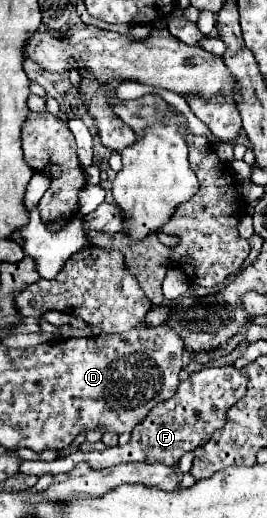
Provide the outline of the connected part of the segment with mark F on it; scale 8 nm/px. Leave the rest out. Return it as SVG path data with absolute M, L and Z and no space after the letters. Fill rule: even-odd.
M233 365L203 369L181 381L177 393L169 401L161 401L161 405L155 405L149 417L141 425L137 425L137 429L133 429L131 441L127 445L123 447L117 445L113 449L93 451L93 453L73 451L55 461L23 461L21 473L37 477L41 477L43 473L57 475L71 471L81 461L87 461L93 469L105 469L117 463L163 463L173 467L187 451L195 451L197 447L205 445L211 433L225 425L227 409L235 405L245 395L245 391L247 391L247 379Z

